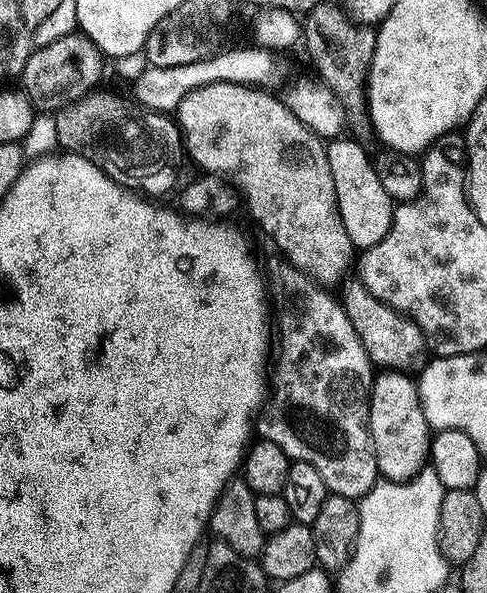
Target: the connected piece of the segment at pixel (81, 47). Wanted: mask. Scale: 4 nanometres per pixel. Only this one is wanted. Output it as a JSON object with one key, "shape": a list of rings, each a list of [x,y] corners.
{"shape":[[[75,30],[64,38],[56,38],[56,42],[48,42],[48,46],[35,47],[20,80],[26,83],[25,91],[35,97],[59,96],[60,101],[69,102],[85,96],[92,86],[99,83],[97,80],[102,76],[102,62],[104,55],[101,49],[81,31]]]}

